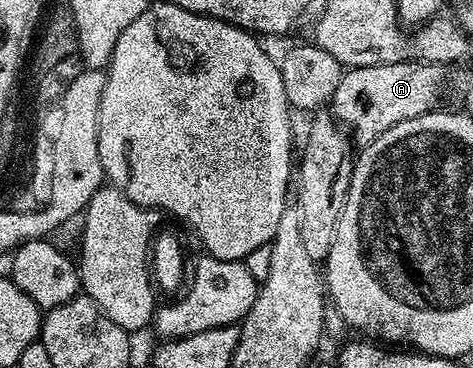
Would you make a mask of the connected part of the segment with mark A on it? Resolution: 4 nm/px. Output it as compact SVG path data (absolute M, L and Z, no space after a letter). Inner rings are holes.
M421 62L346 68L340 78L340 86L336 86L332 101L333 115L343 129L349 132L350 128L349 135L355 145L371 144L380 138L380 134L384 134L384 130L396 126L396 122L435 111L439 107L438 99L442 96L446 72L447 69L441 64Z

